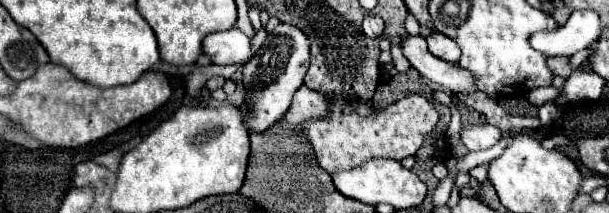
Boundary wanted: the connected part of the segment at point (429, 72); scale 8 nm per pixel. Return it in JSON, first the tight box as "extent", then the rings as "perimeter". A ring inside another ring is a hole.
{"extent":[399,34,475,94],"perimeter":[[[407,34],[399,46],[403,56],[411,62],[411,66],[421,76],[445,86],[449,92],[459,94],[459,92],[467,92],[467,88],[475,88],[475,78],[467,70],[461,70],[457,64],[449,64],[435,58],[427,50],[427,42],[423,36]]]}

